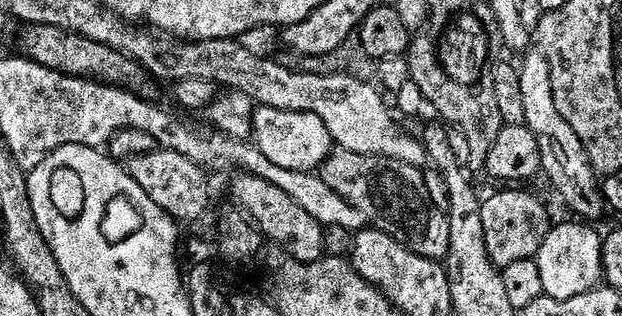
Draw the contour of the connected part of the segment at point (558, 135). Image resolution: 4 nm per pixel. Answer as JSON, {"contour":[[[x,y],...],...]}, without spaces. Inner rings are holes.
{"contour":[[[530,48],[520,55],[521,62],[517,66],[519,76],[519,93],[523,100],[523,116],[525,126],[535,136],[539,144],[541,170],[549,177],[557,194],[574,210],[581,220],[593,220],[606,209],[601,199],[601,188],[598,175],[594,174],[591,164],[585,155],[579,136],[571,129],[571,124],[559,116],[559,108],[555,108],[555,96],[551,96],[551,68],[547,64],[547,56],[539,48]]]}

